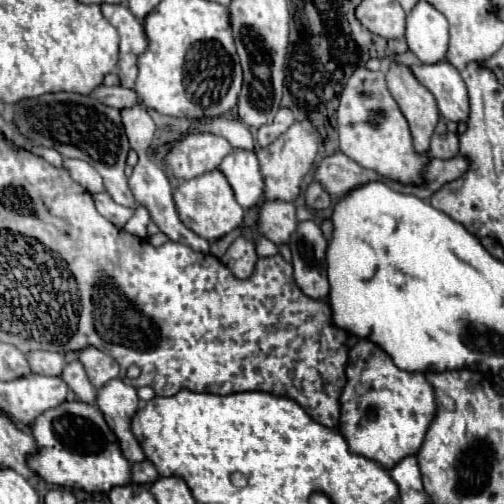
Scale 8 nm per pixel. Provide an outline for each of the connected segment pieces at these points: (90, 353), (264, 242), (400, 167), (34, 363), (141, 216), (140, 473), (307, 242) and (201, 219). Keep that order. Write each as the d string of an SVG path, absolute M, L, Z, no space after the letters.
M86 347L84 351L80 351L80 363L84 365L88 377L90 377L90 383L96 387L96 389L102 389L102 385L106 385L108 381L116 379L118 377L118 363L104 351L100 349L94 349L94 347Z
M258 235L256 237L256 253L258 253L258 257L272 257L278 253L278 247L270 239Z
M358 67L346 81L340 105L338 105L338 135L340 151L346 153L358 165L372 169L392 181L400 183L422 183L420 173L428 163L428 155L418 155L412 147L412 135L408 121L404 119L400 107L392 99L386 87L386 75L382 71L370 71Z
M30 351L26 353L28 363L34 373L38 375L54 375L58 377L66 365L66 359L62 353L50 353L50 351Z
M138 205L134 217L124 225L124 229L126 229L128 233L140 237L140 239L146 239L146 225L148 225L148 221L150 221L148 209L146 209L144 205Z
M142 461L142 463L132 465L132 481L138 483L138 485L152 485L154 481L158 481L158 477L160 475L150 461Z
M300 221L290 237L294 279L312 299L326 299L330 293L326 249L328 241L324 239L320 227L314 221Z
M218 169L204 173L200 177L194 177L190 181L182 181L174 189L174 203L178 209L180 221L188 229L192 229L196 235L200 235L208 241L216 241L216 239L224 237L232 229L240 227L244 221L244 209L236 203L230 183L226 181L226 177L222 177L222 173Z

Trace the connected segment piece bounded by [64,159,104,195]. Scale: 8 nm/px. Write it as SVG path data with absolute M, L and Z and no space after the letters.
M64 159L64 169L72 175L74 181L78 181L92 195L104 191L102 177L98 177L98 171L90 163L80 161L80 159Z

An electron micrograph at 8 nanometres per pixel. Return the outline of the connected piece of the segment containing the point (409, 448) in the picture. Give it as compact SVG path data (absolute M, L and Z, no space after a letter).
M362 339L350 349L346 377L348 383L340 397L340 433L348 439L350 449L380 463L384 469L392 469L408 455L416 455L426 429L436 417L434 389L424 373L398 369L384 349Z

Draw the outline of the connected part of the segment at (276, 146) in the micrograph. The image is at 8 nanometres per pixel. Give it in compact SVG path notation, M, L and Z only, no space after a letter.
M296 121L274 143L260 149L256 155L258 155L264 183L266 183L264 199L266 201L276 201L276 199L294 201L300 195L300 187L302 187L306 173L312 169L316 153L318 153L318 135L316 135L310 121Z

